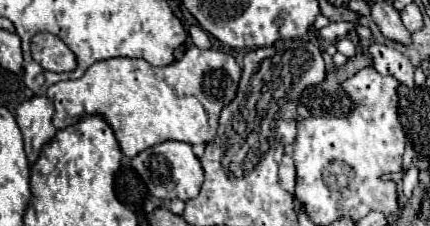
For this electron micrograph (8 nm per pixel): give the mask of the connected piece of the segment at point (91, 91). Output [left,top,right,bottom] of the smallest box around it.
[47,46,241,158]

